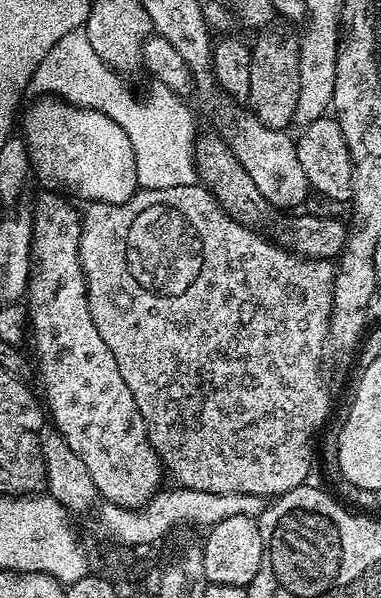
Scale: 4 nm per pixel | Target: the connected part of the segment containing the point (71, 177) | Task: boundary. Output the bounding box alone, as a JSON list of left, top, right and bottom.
[22,97,136,203]

